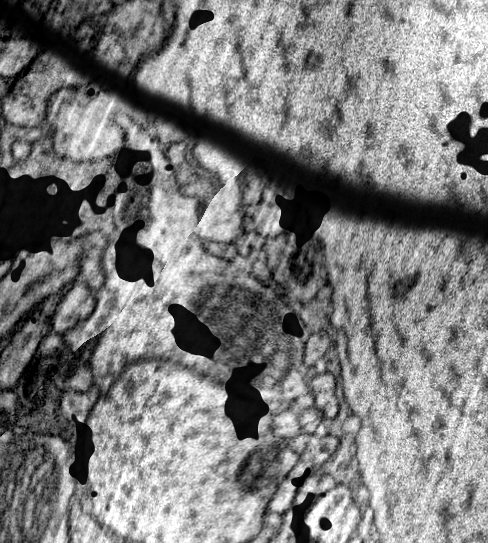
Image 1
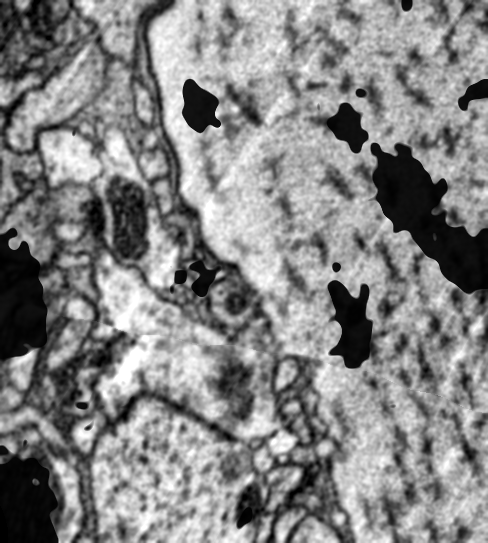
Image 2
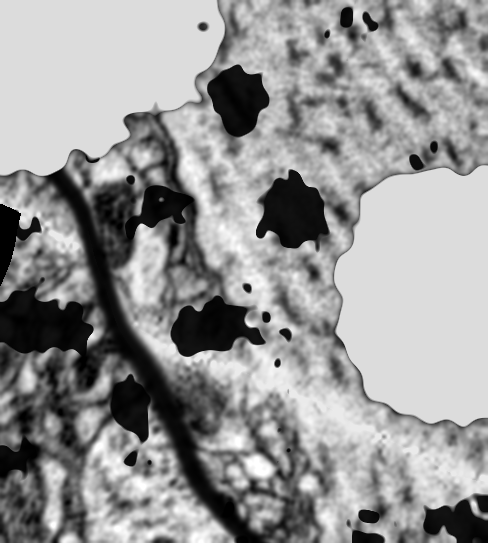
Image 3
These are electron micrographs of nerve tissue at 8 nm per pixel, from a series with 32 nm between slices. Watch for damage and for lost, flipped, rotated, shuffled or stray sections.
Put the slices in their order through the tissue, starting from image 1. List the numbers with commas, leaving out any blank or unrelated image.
1, 3, 2

